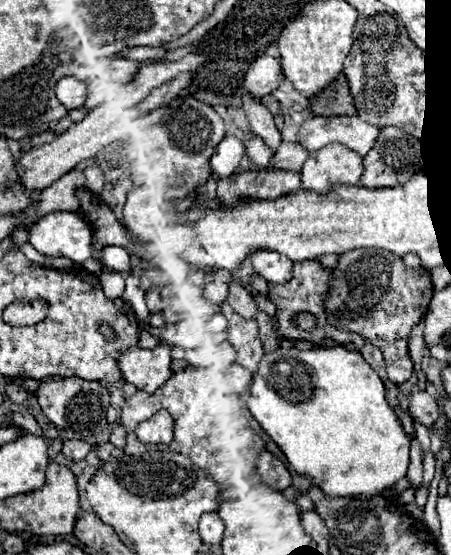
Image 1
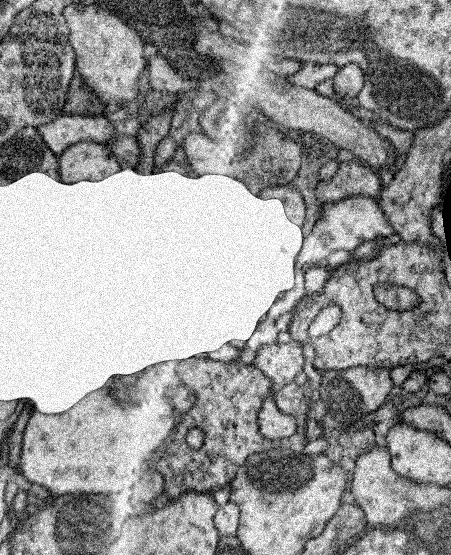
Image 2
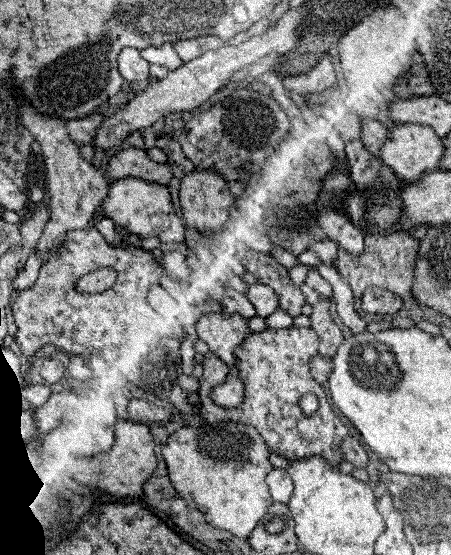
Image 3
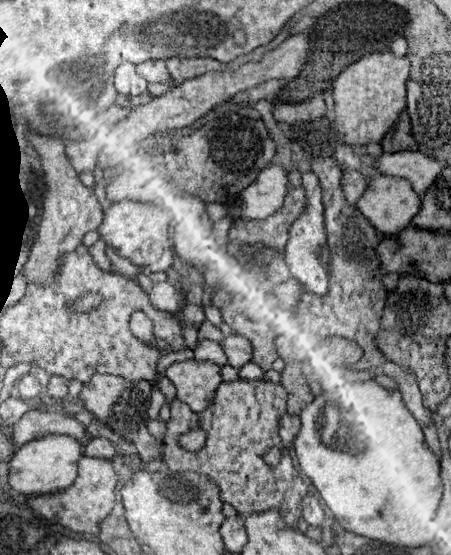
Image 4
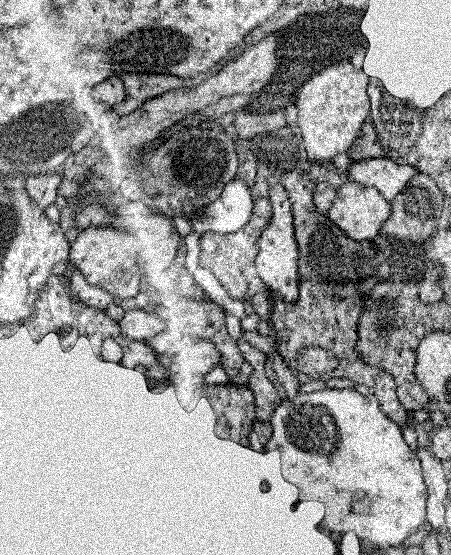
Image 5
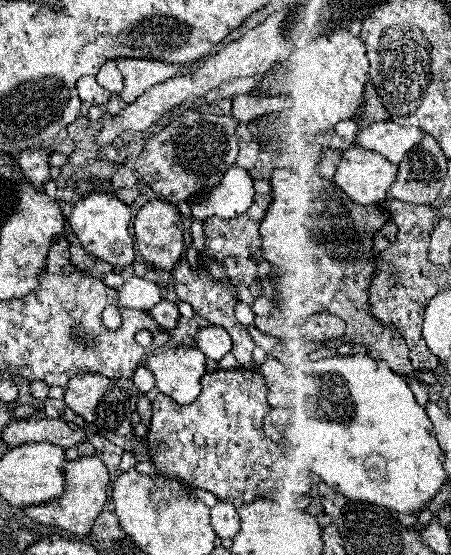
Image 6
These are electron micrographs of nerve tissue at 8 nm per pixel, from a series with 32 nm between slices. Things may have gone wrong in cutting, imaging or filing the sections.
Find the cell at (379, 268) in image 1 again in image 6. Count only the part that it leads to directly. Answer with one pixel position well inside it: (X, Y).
(405, 282)

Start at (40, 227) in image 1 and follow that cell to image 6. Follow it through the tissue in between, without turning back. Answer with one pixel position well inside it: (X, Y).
(102, 224)

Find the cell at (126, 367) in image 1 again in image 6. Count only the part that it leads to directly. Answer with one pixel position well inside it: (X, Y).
(177, 371)

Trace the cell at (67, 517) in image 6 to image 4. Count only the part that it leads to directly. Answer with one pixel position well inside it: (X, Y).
(91, 499)

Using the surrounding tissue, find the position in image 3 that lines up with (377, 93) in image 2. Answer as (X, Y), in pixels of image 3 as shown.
(102, 79)

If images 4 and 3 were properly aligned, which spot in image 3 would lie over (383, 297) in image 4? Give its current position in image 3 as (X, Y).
(416, 244)

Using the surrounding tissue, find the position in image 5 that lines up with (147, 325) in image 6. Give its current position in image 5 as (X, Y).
(146, 357)

